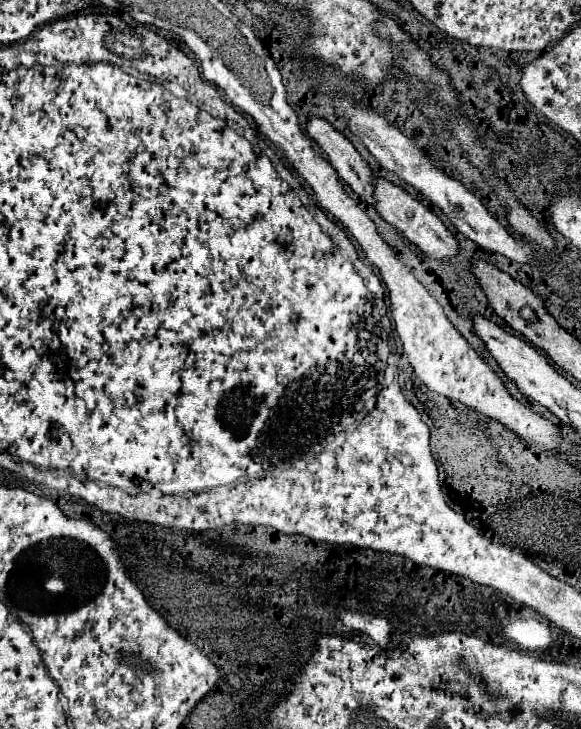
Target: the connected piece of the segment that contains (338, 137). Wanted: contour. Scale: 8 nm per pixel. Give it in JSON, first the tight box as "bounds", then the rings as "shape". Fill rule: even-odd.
{"bounds":[306,117,376,207],"shape":[[[320,117],[308,119],[306,133],[328,155],[340,179],[344,179],[362,201],[376,207],[374,173],[368,167],[368,163],[360,157],[360,153],[354,149],[354,145],[342,133],[338,133],[326,119]]]}

